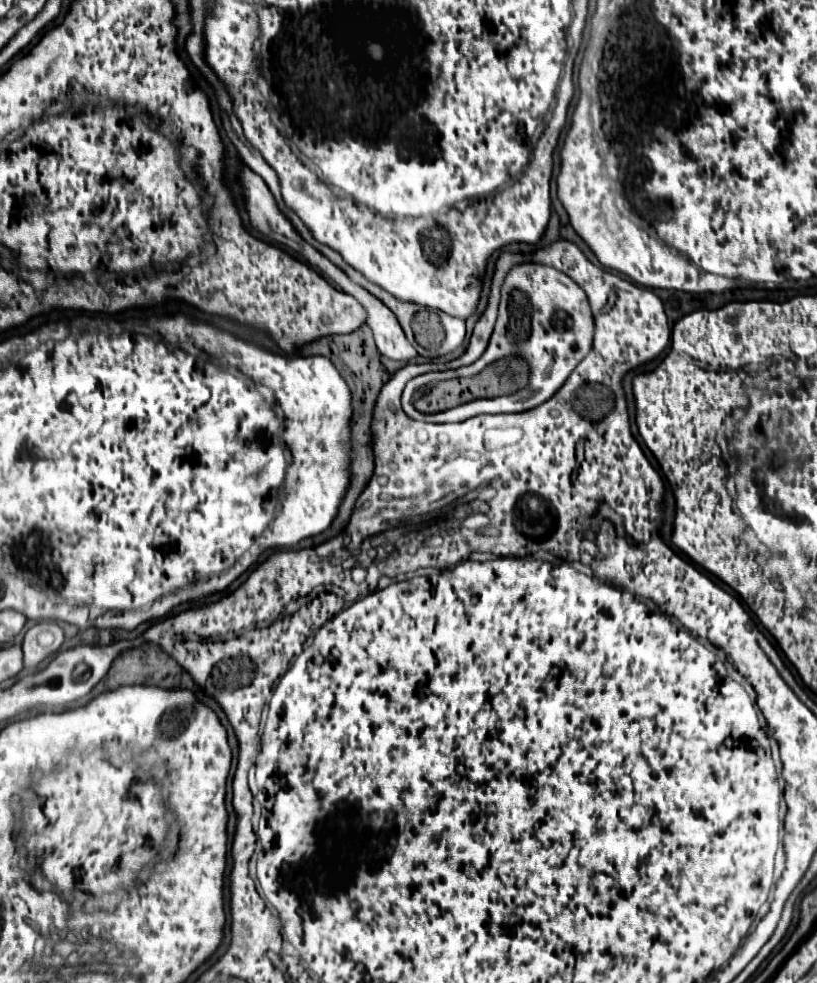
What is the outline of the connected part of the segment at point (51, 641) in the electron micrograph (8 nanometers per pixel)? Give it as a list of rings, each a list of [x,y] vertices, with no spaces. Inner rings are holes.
[[[41,621],[33,625],[23,637],[25,667],[35,669],[49,655],[57,653],[63,643],[63,629],[53,621]]]

